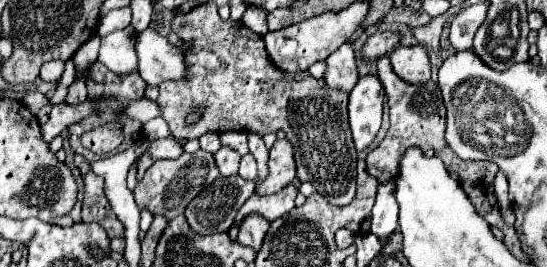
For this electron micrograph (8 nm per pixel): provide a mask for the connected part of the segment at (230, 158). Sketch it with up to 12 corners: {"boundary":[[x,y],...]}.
{"boundary":[[228,146],[214,154],[222,176],[238,174],[240,154]]}

